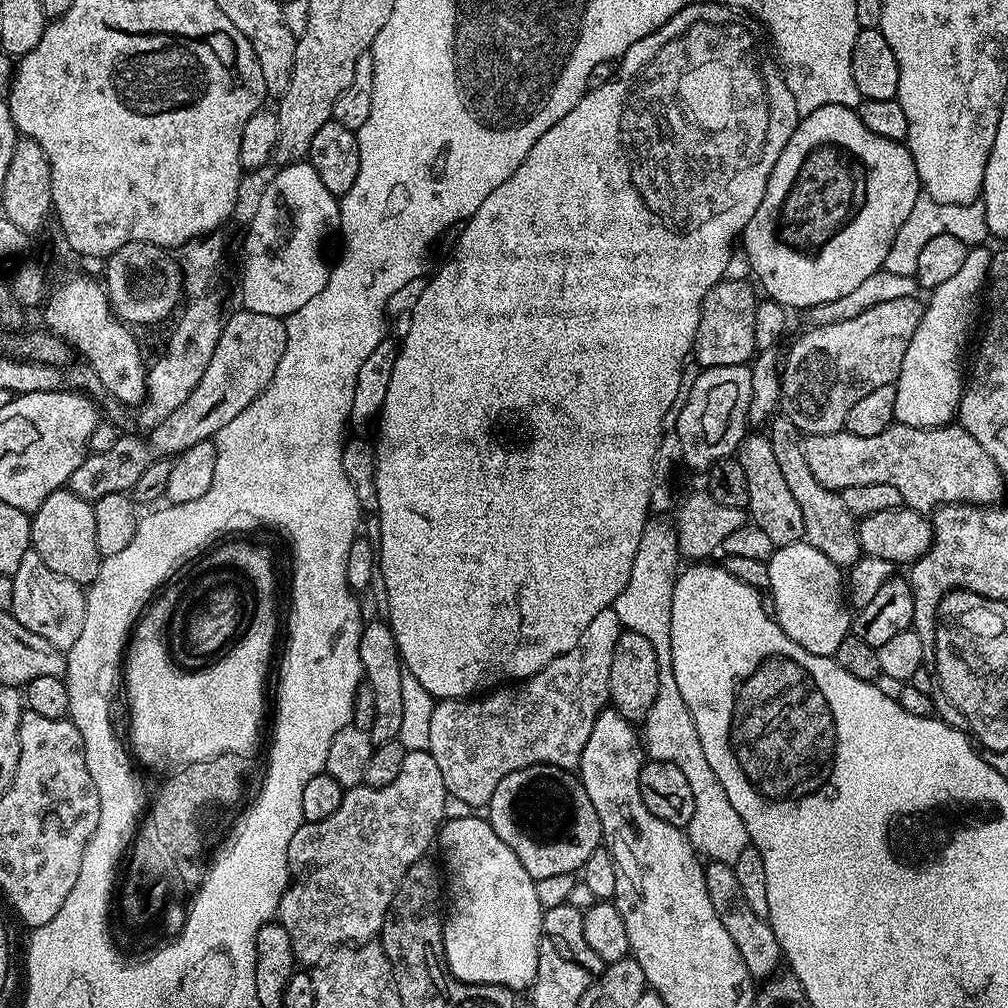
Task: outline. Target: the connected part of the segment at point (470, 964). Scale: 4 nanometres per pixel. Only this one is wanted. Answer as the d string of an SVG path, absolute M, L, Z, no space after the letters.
M483 815L445 819L438 833L438 848L444 855L442 872L446 877L446 919L444 922L444 957L456 980L467 984L497 984L513 990L531 989L538 970L540 927L544 913L538 902L536 881L518 862L518 854L494 834Z

